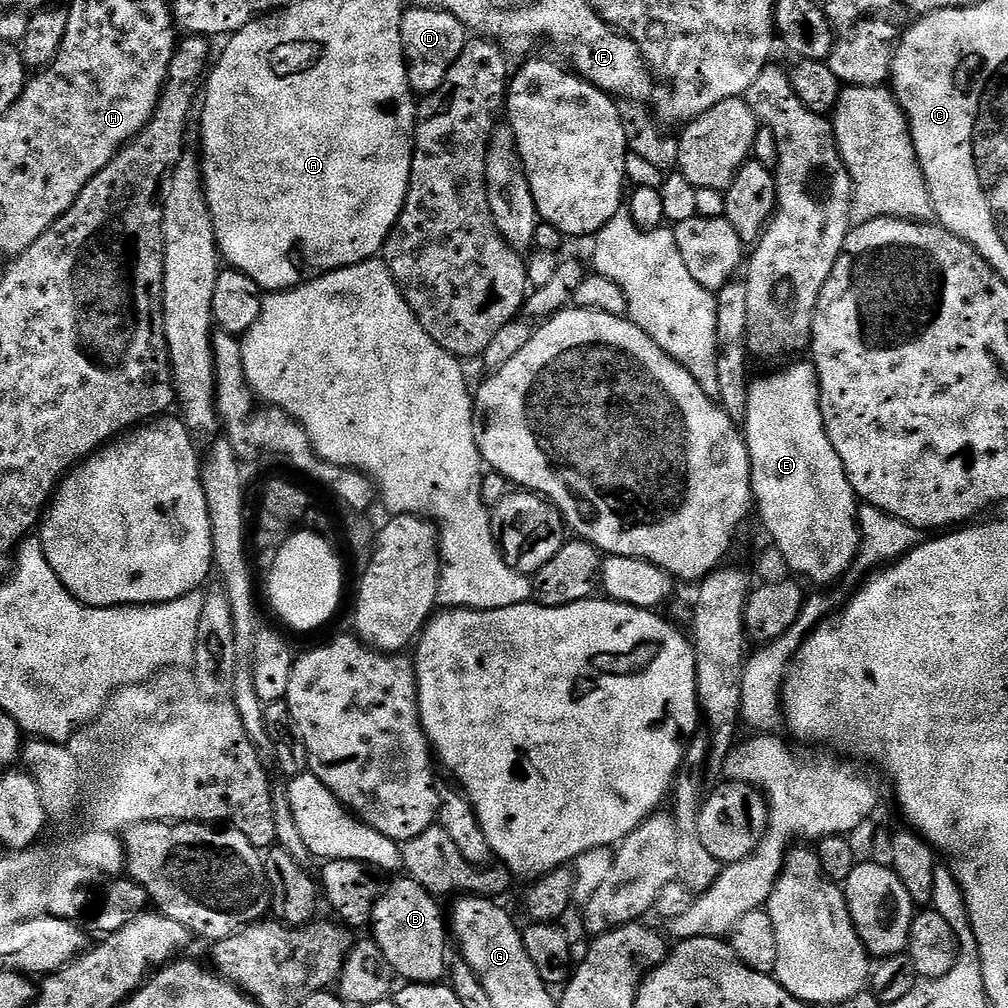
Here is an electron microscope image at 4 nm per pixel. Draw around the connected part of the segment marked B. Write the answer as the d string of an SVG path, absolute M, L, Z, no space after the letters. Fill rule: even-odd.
M407 878L396 880L381 891L372 911L370 936L382 954L386 954L386 962L390 962L401 981L435 984L445 979L450 936L446 931L445 913L444 916L440 913L440 904L441 901L418 886L418 882Z

